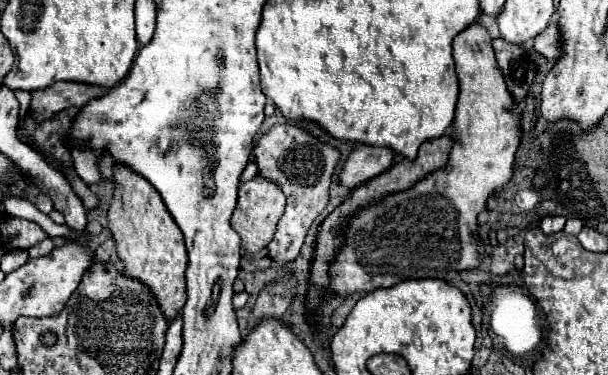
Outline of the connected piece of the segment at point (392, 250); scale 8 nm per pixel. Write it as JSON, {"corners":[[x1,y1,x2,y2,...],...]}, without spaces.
{"corners":[[481,23,469,25,453,39,453,59,459,77,459,99,451,129,455,145,449,155,449,165,427,175,413,189,395,193,381,203,359,211,359,215,347,227,345,247,331,263,331,293,349,295,355,291,371,291,375,287,391,287,401,279,443,279,451,271,475,269,481,263,477,215,485,209,487,197,511,179,513,157,521,139,521,123,513,117,515,103,495,63,491,37]]}

